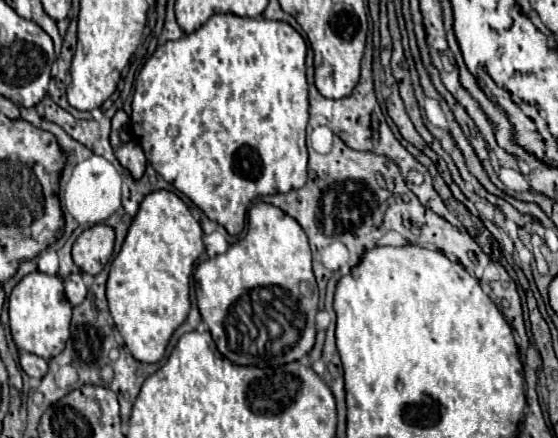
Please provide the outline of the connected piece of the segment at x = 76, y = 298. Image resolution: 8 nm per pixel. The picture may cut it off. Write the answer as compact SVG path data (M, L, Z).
M72 273L64 279L64 293L72 305L80 305L86 297L86 285L82 281L82 273Z

